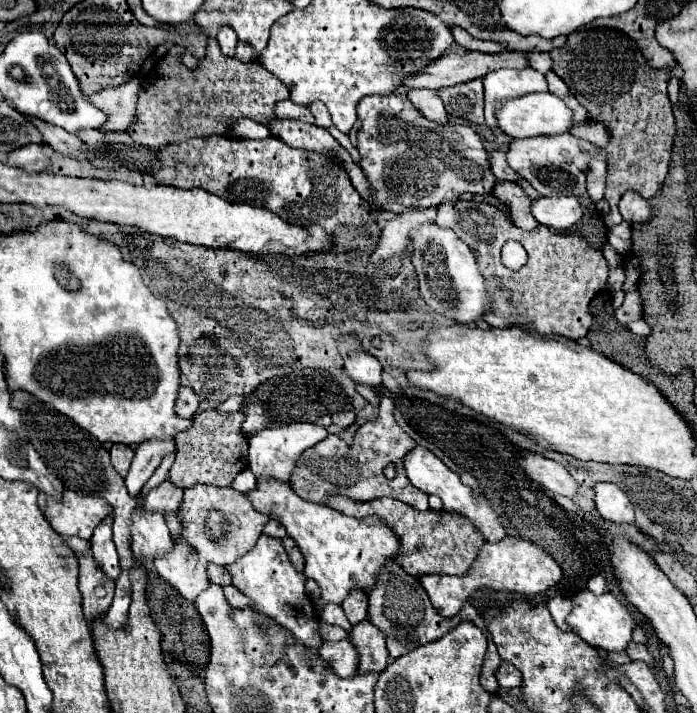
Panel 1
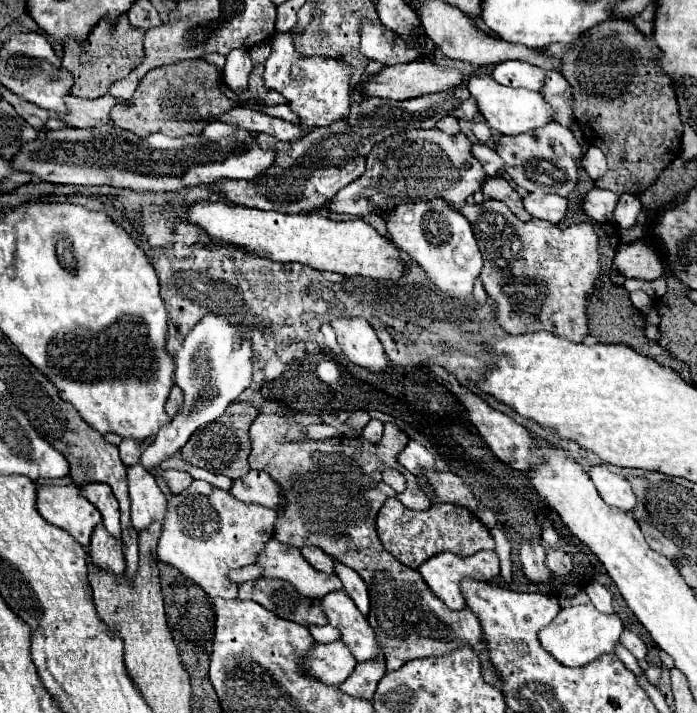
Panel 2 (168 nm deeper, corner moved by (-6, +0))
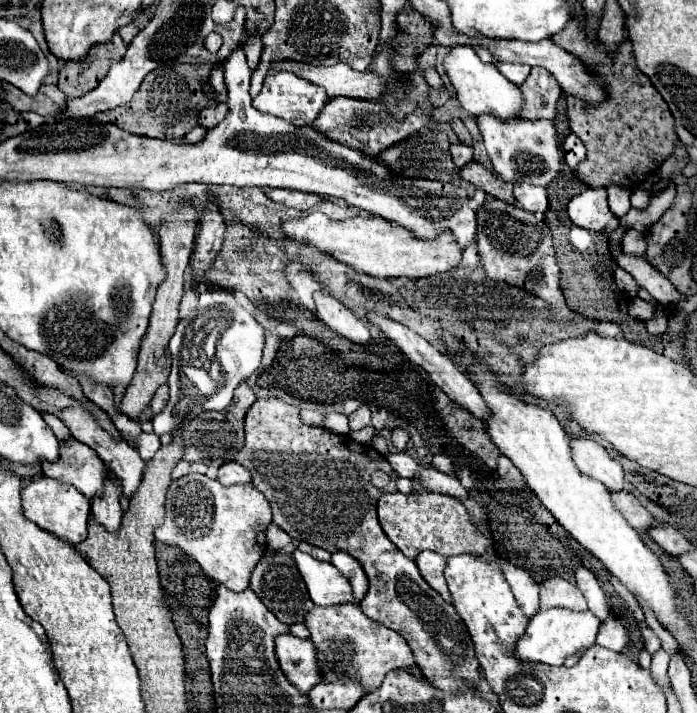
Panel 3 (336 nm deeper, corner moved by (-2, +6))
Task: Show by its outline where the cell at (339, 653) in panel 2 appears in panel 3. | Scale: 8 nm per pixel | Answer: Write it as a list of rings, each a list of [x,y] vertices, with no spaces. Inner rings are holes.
[[[278,634],[274,648],[280,670],[284,672],[288,682],[294,684],[302,694],[306,694],[322,680],[322,676],[318,674],[316,650],[310,640],[302,640],[290,634]]]

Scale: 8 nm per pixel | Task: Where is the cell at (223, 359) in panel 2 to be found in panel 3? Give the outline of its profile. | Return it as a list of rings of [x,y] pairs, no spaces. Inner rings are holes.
[[[202,290],[198,306],[190,318],[182,318],[170,340],[172,372],[168,378],[170,398],[166,408],[154,416],[154,434],[172,432],[186,416],[206,410],[222,410],[230,404],[234,388],[250,378],[260,366],[264,348],[264,328],[242,308],[228,290]]]

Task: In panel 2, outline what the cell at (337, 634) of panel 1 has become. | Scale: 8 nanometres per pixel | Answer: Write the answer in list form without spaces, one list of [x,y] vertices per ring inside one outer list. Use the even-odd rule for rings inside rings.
[[[324,624],[324,626],[312,626],[312,628],[308,628],[308,630],[310,630],[312,638],[314,638],[318,644],[336,642],[336,640],[340,638],[340,632],[338,632],[334,626],[330,626],[330,624]]]

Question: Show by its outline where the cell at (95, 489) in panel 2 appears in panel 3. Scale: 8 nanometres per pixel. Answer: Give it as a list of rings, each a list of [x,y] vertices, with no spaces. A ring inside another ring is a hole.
[[[68,438],[60,442],[60,458],[56,462],[42,464],[44,476],[72,484],[86,498],[102,496],[104,490],[104,462],[86,444]]]

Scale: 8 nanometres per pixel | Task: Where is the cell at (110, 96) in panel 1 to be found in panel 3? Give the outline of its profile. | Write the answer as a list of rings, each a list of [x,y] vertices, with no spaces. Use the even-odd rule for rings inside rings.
[[[2,82],[2,88],[4,88],[2,98],[20,114],[36,112],[44,118],[60,116],[60,112],[66,104],[66,96],[58,90],[58,86],[52,86],[52,84],[44,84],[36,96],[26,96],[24,92],[18,92],[18,88],[14,88],[12,84],[6,84],[6,82]]]

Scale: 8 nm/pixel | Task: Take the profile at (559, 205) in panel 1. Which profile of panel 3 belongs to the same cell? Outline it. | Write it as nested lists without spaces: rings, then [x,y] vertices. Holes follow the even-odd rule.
[[[518,182],[514,184],[514,198],[518,206],[522,206],[532,214],[544,214],[548,210],[548,196],[542,186]]]

